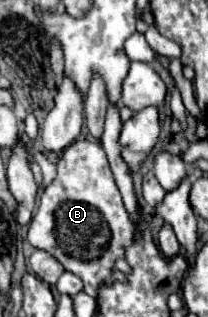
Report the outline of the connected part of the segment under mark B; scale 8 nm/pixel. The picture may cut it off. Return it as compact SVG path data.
M89 139L71 143L61 153L57 177L39 199L39 207L29 223L29 243L51 253L67 271L79 275L85 283L83 291L95 297L101 283L111 283L113 263L125 255L133 235L133 221L125 211L101 145Z

